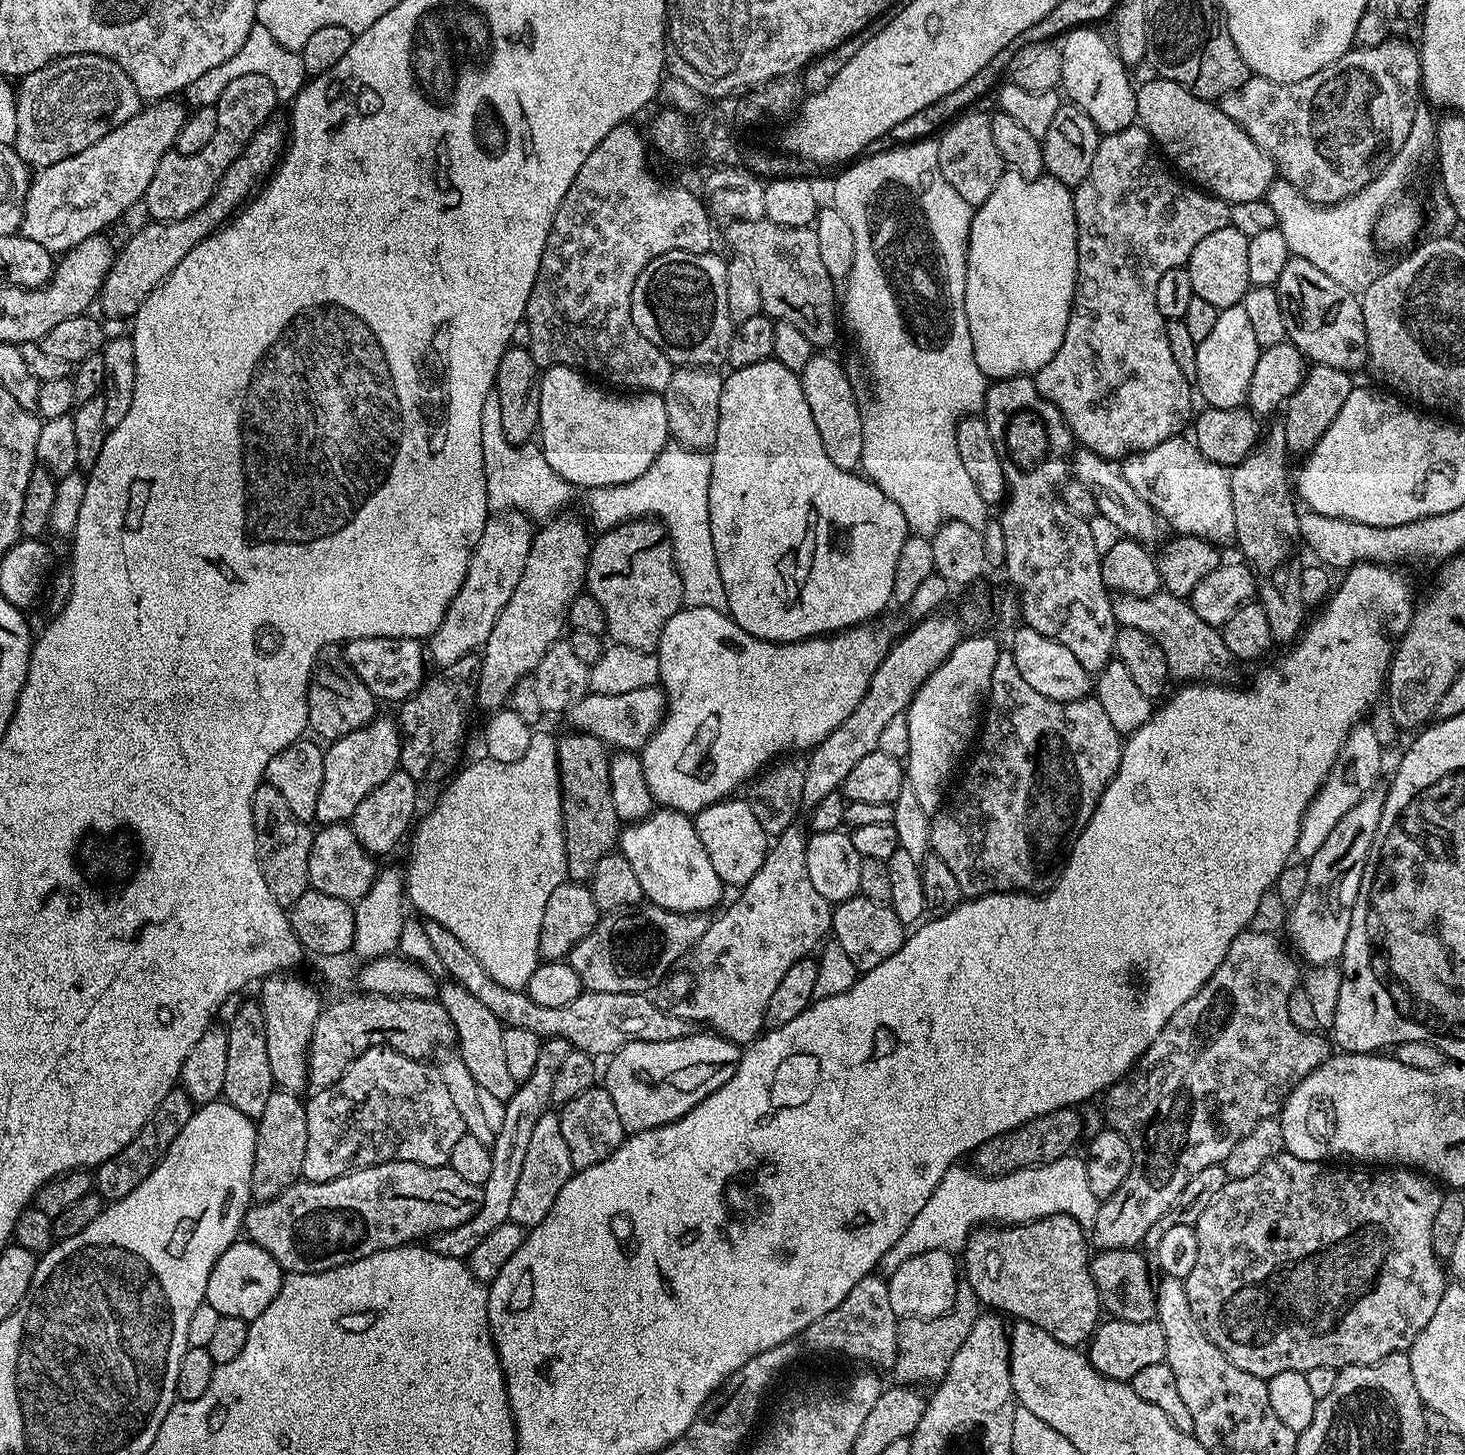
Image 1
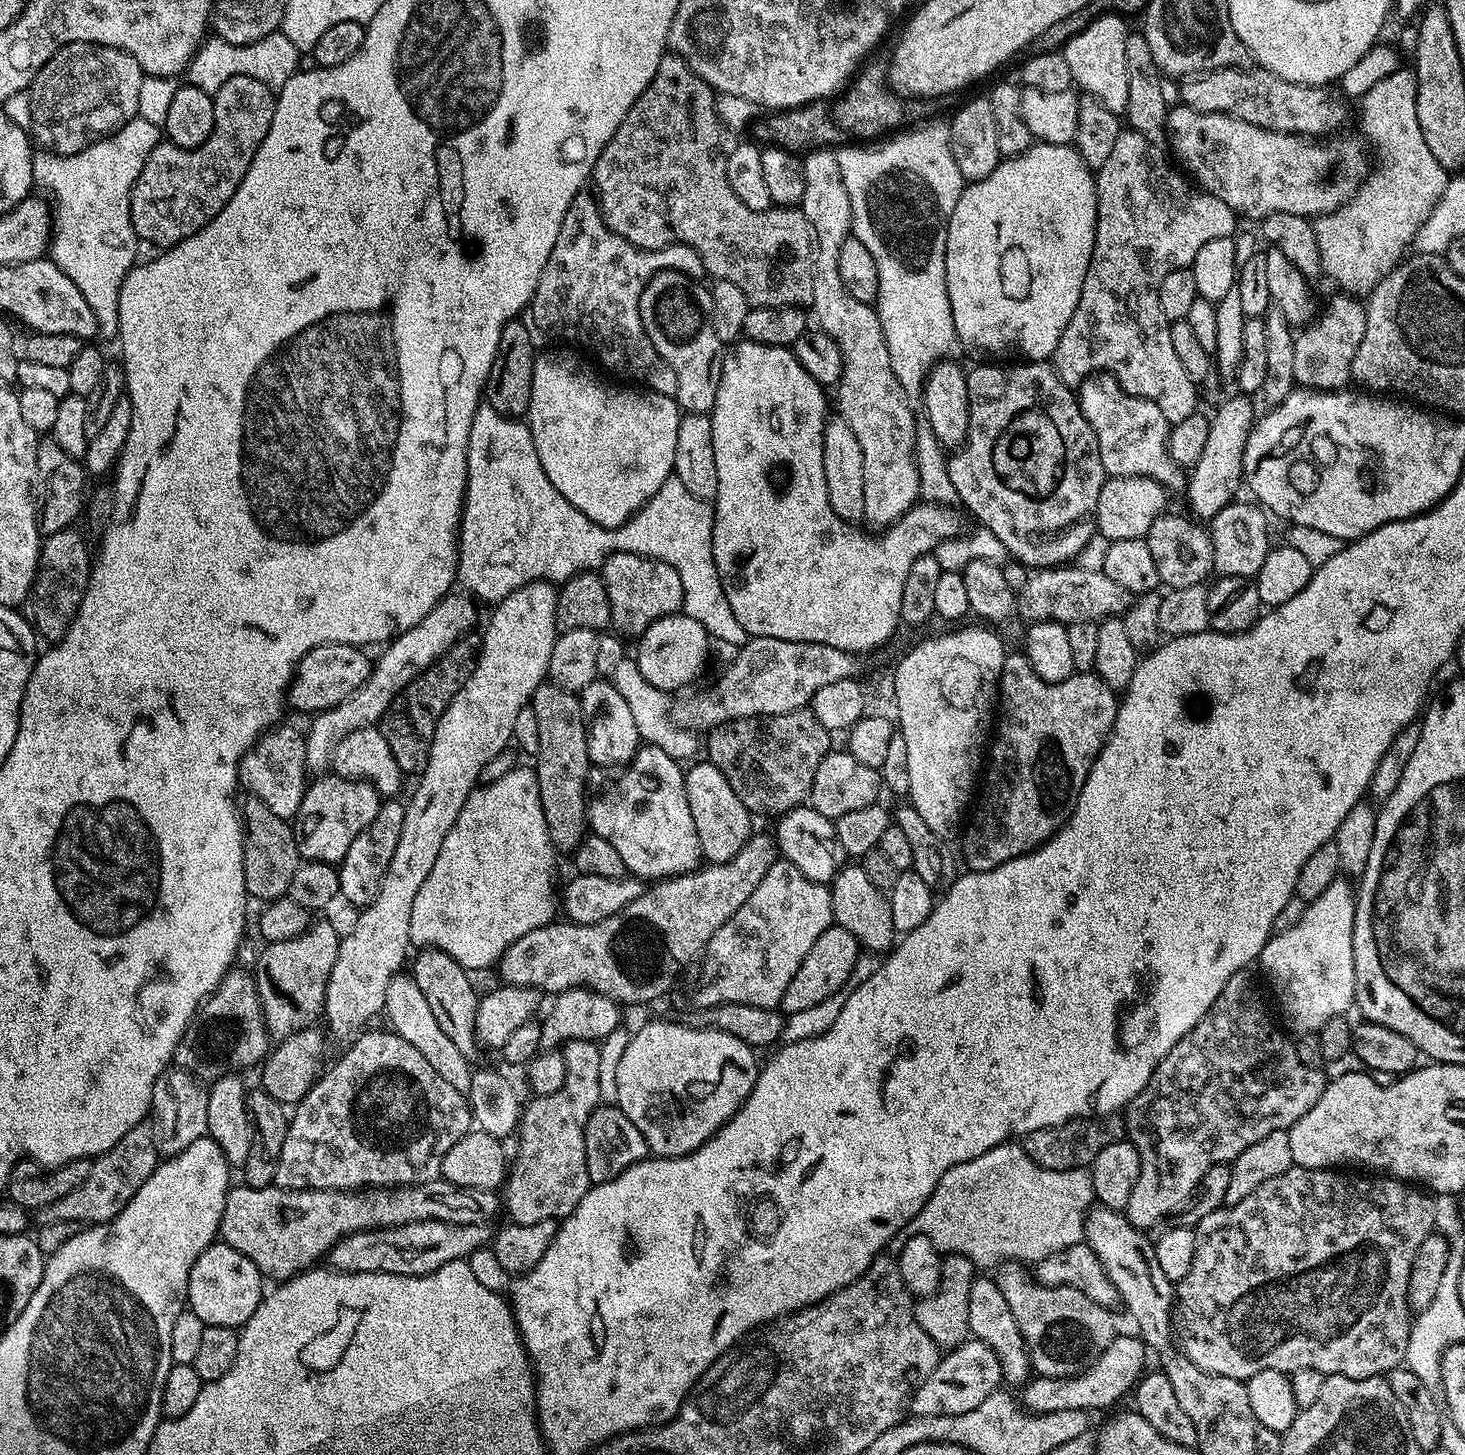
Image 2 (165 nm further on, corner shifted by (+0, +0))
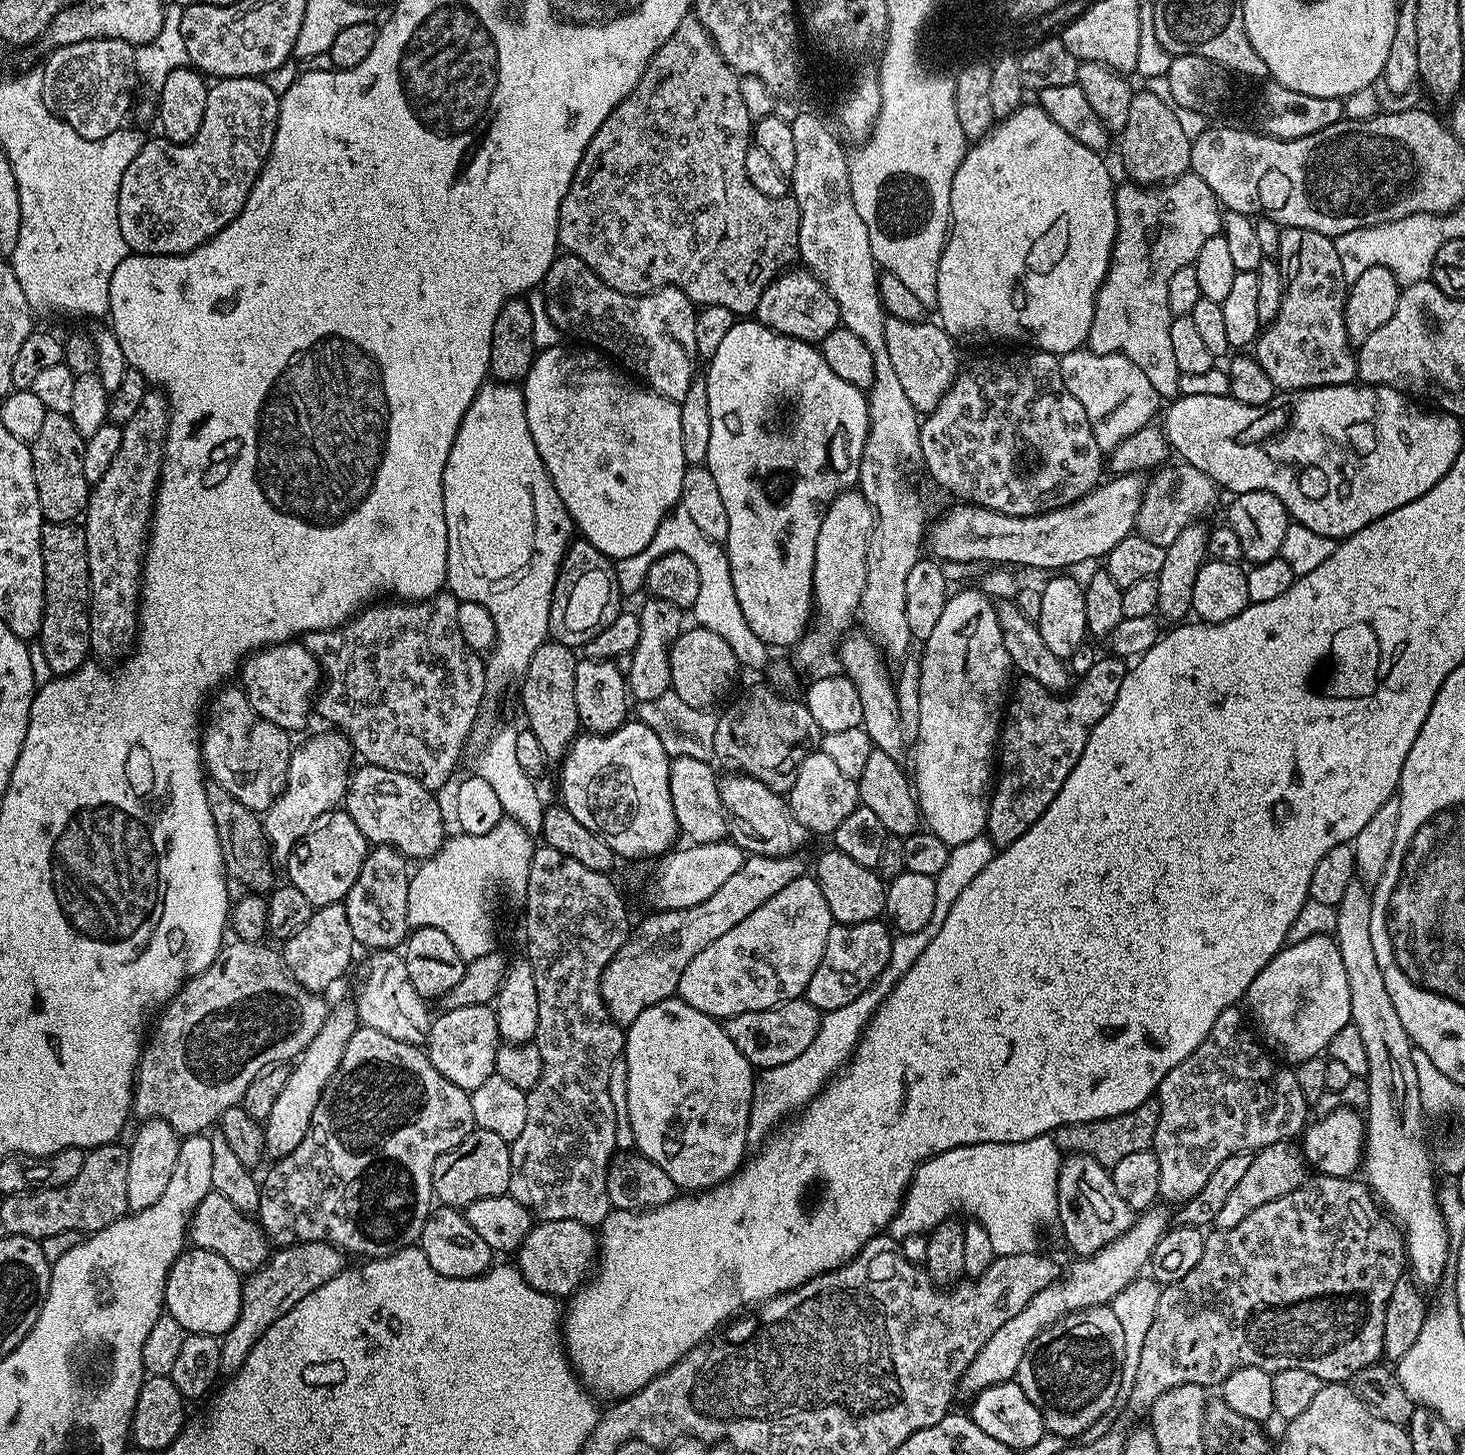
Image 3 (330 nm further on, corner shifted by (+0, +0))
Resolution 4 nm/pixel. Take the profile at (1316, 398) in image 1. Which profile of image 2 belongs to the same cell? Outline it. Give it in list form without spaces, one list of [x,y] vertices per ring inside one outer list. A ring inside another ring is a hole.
[[[1338,294],[1328,300],[1328,309],[1309,326],[1296,332],[1294,342],[1294,378],[1301,388],[1317,392],[1344,390],[1352,380],[1352,363],[1362,334],[1366,334],[1366,304],[1355,295]]]

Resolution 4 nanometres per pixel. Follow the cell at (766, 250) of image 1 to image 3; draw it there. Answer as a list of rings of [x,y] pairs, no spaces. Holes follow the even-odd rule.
[[[694,14],[682,18],[682,22],[678,22],[678,30],[674,30],[674,34],[670,34],[670,38],[666,38],[666,42],[662,42],[662,46],[650,58],[634,90],[630,90],[628,97],[608,115],[606,122],[598,126],[598,134],[590,138],[590,146],[586,146],[586,154],[582,154],[582,162],[578,162],[578,170],[572,176],[570,190],[566,190],[566,198],[562,198],[560,203],[559,247],[567,255],[586,262],[608,286],[627,296],[644,296],[658,288],[681,288],[697,306],[726,306],[726,310],[736,313],[737,317],[751,317],[758,306],[758,298],[762,298],[762,290],[766,290],[766,286],[781,272],[797,263],[800,255],[800,211],[798,202],[791,195],[766,198],[766,194],[761,194],[750,182],[750,178],[746,178],[746,150],[754,143],[754,121],[742,100],[740,79],[738,73],[728,65],[726,58],[722,58],[700,19]]]

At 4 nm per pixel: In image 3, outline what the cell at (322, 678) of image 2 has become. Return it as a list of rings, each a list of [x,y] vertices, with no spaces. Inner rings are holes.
[[[285,642],[274,644],[266,648],[259,649],[243,661],[242,667],[238,672],[239,687],[244,689],[246,698],[262,718],[274,722],[274,726],[282,726],[290,734],[297,734],[308,724],[308,715],[311,717],[314,712],[314,697],[322,683],[322,673],[320,661],[310,650],[306,650],[303,643]]]

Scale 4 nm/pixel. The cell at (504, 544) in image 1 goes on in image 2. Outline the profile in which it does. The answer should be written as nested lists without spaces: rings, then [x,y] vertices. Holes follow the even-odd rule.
[[[453,590],[434,605],[430,614],[426,614],[426,618],[418,622],[418,626],[393,636],[383,649],[385,652],[380,657],[375,657],[372,672],[366,682],[362,682],[362,686],[358,686],[358,690],[354,690],[350,698],[319,713],[313,719],[316,721],[313,722],[312,729],[307,729],[306,732],[306,762],[309,773],[323,773],[331,765],[334,746],[338,746],[338,742],[348,732],[379,725],[400,691],[410,682],[414,682],[414,678],[418,678],[421,672],[426,672],[438,657],[445,656],[459,640],[465,639],[471,633],[468,631],[476,624],[476,607],[477,601],[471,595]]]

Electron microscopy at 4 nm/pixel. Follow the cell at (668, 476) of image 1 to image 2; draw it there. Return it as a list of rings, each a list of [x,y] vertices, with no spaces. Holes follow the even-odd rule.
[[[484,402],[477,408],[474,414],[474,422],[470,426],[468,481],[466,482],[466,490],[464,491],[464,509],[460,512],[460,526],[456,546],[456,579],[459,587],[465,593],[475,597],[477,601],[492,600],[491,602],[499,602],[505,600],[511,592],[518,590],[523,584],[529,584],[535,580],[563,582],[578,572],[599,569],[604,561],[612,559],[612,555],[615,552],[629,552],[630,554],[638,554],[639,556],[652,556],[655,560],[666,562],[670,566],[674,566],[674,570],[678,570],[678,578],[682,578],[682,586],[684,587],[683,615],[702,622],[702,626],[713,641],[721,640],[724,644],[739,646],[745,644],[750,637],[746,630],[742,630],[742,622],[738,622],[738,618],[734,618],[734,610],[730,610],[730,602],[726,602],[726,594],[722,590],[722,582],[718,578],[718,570],[714,566],[714,554],[712,553],[712,513],[713,509],[705,501],[699,500],[694,494],[690,494],[690,490],[686,490],[686,486],[682,486],[682,482],[673,474],[669,476],[666,482],[662,482],[658,494],[651,496],[621,528],[603,528],[602,526],[598,526],[590,518],[586,518],[586,514],[582,514],[582,510],[570,506],[570,502],[566,502],[566,498],[562,498],[562,494],[558,494],[558,490],[554,490],[554,482],[550,482],[550,478],[546,478],[546,470],[542,470],[542,462],[538,462],[538,450],[534,450],[534,438],[532,437],[532,431],[528,429],[527,423],[520,418],[498,414],[498,410],[494,410],[487,402]]]

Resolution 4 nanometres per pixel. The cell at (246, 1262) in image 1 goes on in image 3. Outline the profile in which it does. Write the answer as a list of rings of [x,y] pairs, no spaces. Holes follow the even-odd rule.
[[[192,1246],[181,1252],[166,1278],[164,1306],[167,1315],[172,1316],[185,1333],[220,1338],[238,1320],[243,1289],[241,1273],[236,1272],[222,1254]]]

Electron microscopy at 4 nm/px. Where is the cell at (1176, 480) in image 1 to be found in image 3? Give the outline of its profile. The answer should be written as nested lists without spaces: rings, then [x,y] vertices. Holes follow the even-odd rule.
[[[1087,350],[1066,352],[1060,356],[1060,373],[1066,390],[1082,402],[1086,418],[1092,427],[1094,442],[1098,442],[1101,453],[1112,451],[1122,438],[1130,438],[1134,430],[1142,430],[1153,423],[1152,415],[1162,404],[1160,397],[1150,386],[1150,378],[1122,354],[1094,354]]]

